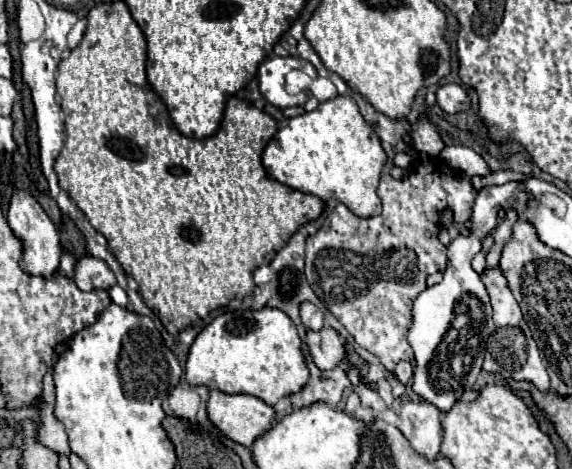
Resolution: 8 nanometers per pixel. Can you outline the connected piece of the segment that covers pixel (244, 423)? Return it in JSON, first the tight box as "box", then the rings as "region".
{"box":[208,390,276,446],"region":[[[212,390],[208,400],[210,420],[238,444],[252,446],[274,422],[276,412],[264,400],[250,394],[226,394]]]}

